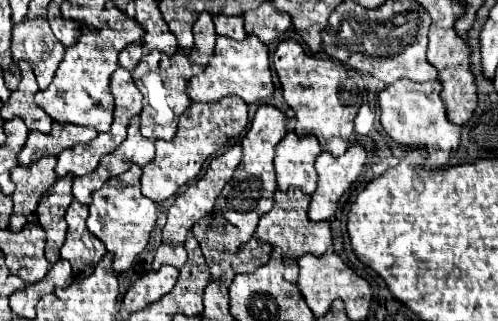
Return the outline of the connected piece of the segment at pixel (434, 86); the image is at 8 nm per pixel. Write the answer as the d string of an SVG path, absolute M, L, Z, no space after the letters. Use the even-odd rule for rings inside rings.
M395 81L395 85L387 85L379 93L381 107L381 123L391 139L401 145L417 145L427 149L427 167L443 167L447 165L447 155L459 147L461 125L455 125L447 119L447 109L441 99L441 85L437 81L425 81L423 85L415 81Z

